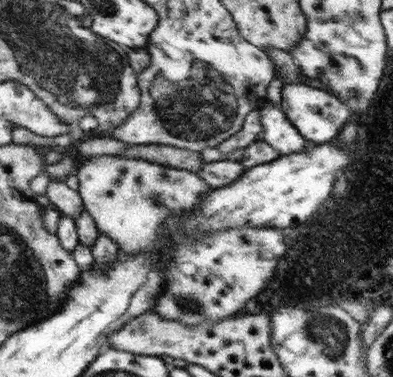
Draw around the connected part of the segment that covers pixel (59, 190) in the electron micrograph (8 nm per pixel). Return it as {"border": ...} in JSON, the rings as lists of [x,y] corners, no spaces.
{"border":[[[53,180],[48,186],[47,196],[63,216],[73,218],[75,221],[87,210],[80,190],[69,187],[65,181]]]}

